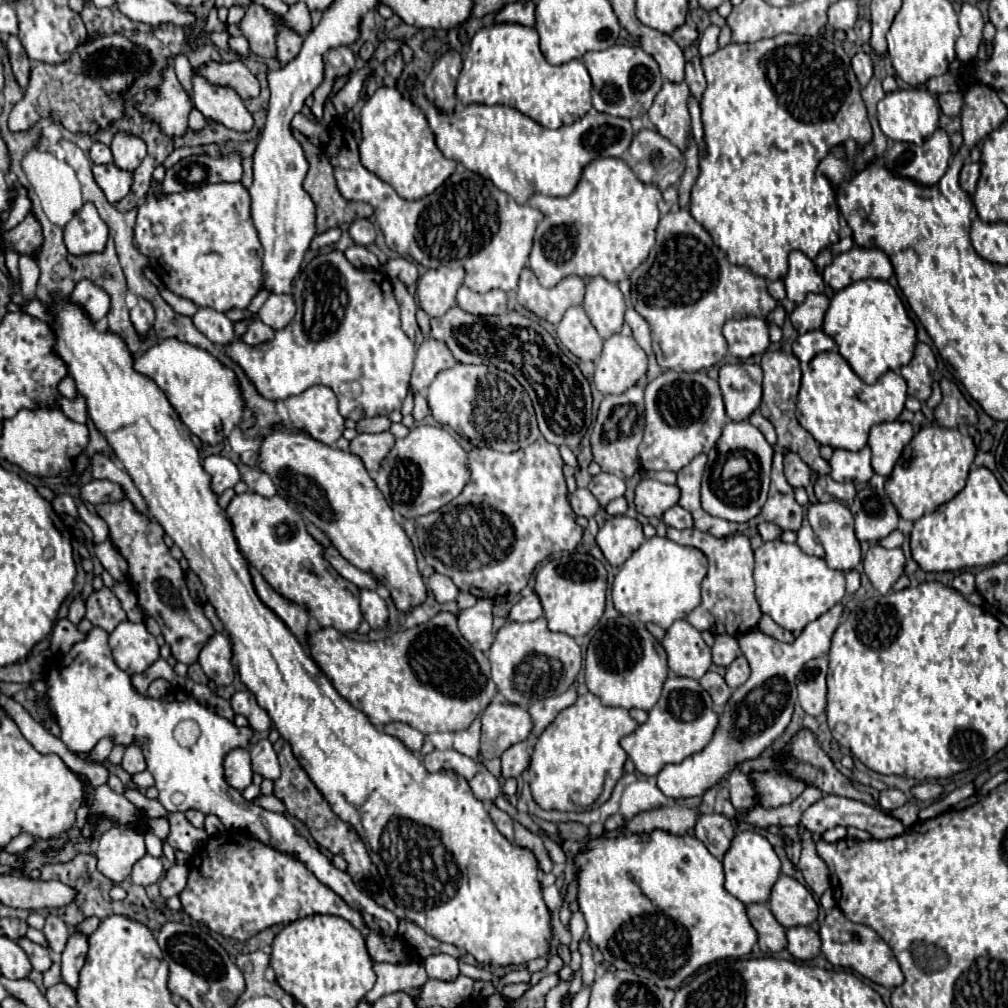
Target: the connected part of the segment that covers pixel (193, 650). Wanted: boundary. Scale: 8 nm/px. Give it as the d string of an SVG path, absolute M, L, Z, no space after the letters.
M124 498L124 502L118 504L108 504L108 502L96 504L96 514L108 524L112 544L128 560L130 584L134 586L138 602L146 614L158 620L162 636L172 650L172 656L186 666L198 662L200 650L214 636L216 630L210 624L210 620L204 616L202 606L192 600L184 582L184 572L180 568L180 562L170 554L168 546L162 540L164 536L162 526L156 520L148 520L142 514L138 514L128 498Z

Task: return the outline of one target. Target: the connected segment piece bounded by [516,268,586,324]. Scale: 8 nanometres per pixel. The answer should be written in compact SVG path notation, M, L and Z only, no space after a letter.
M524 268L518 282L518 304L550 324L558 324L568 306L582 304L584 280L580 276L566 276L556 286L544 288L530 268Z

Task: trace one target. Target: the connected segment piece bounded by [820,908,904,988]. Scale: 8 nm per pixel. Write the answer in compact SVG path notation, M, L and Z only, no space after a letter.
M832 908L830 914L826 916L824 924L820 926L820 940L822 940L824 956L834 966L852 968L858 974L862 974L864 978L868 978L868 980L872 980L872 982L876 982L880 986L886 986L886 988L894 988L894 986L900 986L904 982L898 960L892 954L890 946L872 928L868 928L864 924L848 922L848 918L844 918L840 908Z

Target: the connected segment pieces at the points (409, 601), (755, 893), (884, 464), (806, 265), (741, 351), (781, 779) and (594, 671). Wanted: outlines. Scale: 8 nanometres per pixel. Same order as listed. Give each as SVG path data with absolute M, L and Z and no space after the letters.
M278 426L262 440L258 466L274 480L278 494L318 526L350 564L370 572L390 590L400 612L410 614L414 606L426 602L428 588L418 570L414 546L404 528L394 522L392 508L356 454L324 446L304 432L288 432Z
M738 832L728 848L728 852L724 854L724 874L726 874L726 882L724 888L736 896L740 902L744 904L752 904L752 902L766 902L770 896L770 890L780 874L780 860L772 848L772 844L756 834L756 832Z
M882 422L872 426L868 446L872 448L872 468L880 476L890 476L896 460L902 454L902 448L914 436L910 422Z
M798 250L790 254L790 268L784 278L784 286L786 286L788 298L796 304L804 302L808 292L814 292L814 294L824 292L824 280L816 272L814 262Z
M762 318L728 320L724 324L724 338L730 354L746 360L754 354L762 354L768 348L768 322Z
M754 772L750 774L750 782L758 794L758 804L764 808L786 806L794 802L806 788L802 782L792 782L778 772Z
M618 616L616 620L608 620L606 626L598 628L592 636L586 650L584 672L588 690L596 694L604 706L620 706L626 710L640 708L648 712L660 698L668 666L666 654L644 624L634 624L626 616Z

